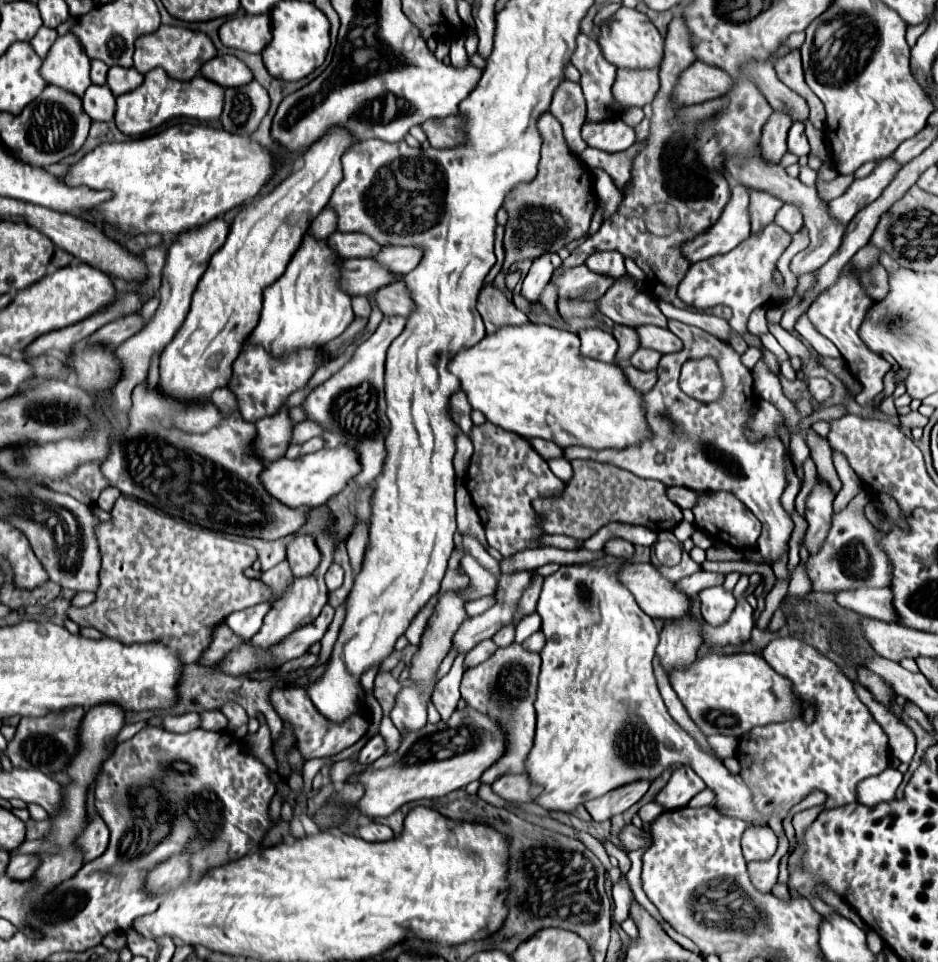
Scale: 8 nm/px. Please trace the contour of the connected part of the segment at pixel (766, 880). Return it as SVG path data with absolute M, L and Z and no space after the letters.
M785 833L779 837L781 840L779 839L776 854L770 860L748 864L748 874L750 874L752 884L764 894L770 894L772 888L778 884L778 864L780 864L780 858L788 852L788 839Z

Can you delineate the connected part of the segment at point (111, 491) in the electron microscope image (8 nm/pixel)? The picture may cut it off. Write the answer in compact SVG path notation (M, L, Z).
M108 487L101 492L98 500L96 501L96 506L102 508L102 510L106 512L110 512L114 502L120 495L121 492L117 488Z

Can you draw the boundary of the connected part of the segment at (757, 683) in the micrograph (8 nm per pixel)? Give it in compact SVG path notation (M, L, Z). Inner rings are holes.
M710 652L696 658L690 666L674 668L670 672L670 684L704 736L740 736L754 726L784 722L800 712L800 702L790 682L778 676L762 656L752 652Z

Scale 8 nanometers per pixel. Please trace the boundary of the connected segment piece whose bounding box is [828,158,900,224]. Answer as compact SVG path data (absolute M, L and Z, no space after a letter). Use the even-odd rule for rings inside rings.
M890 158L880 160L872 174L868 174L866 178L854 180L846 190L846 194L828 202L828 214L838 224L848 224L856 216L856 212L860 212L864 206L868 206L882 194L882 190L894 178L898 168L900 166Z

